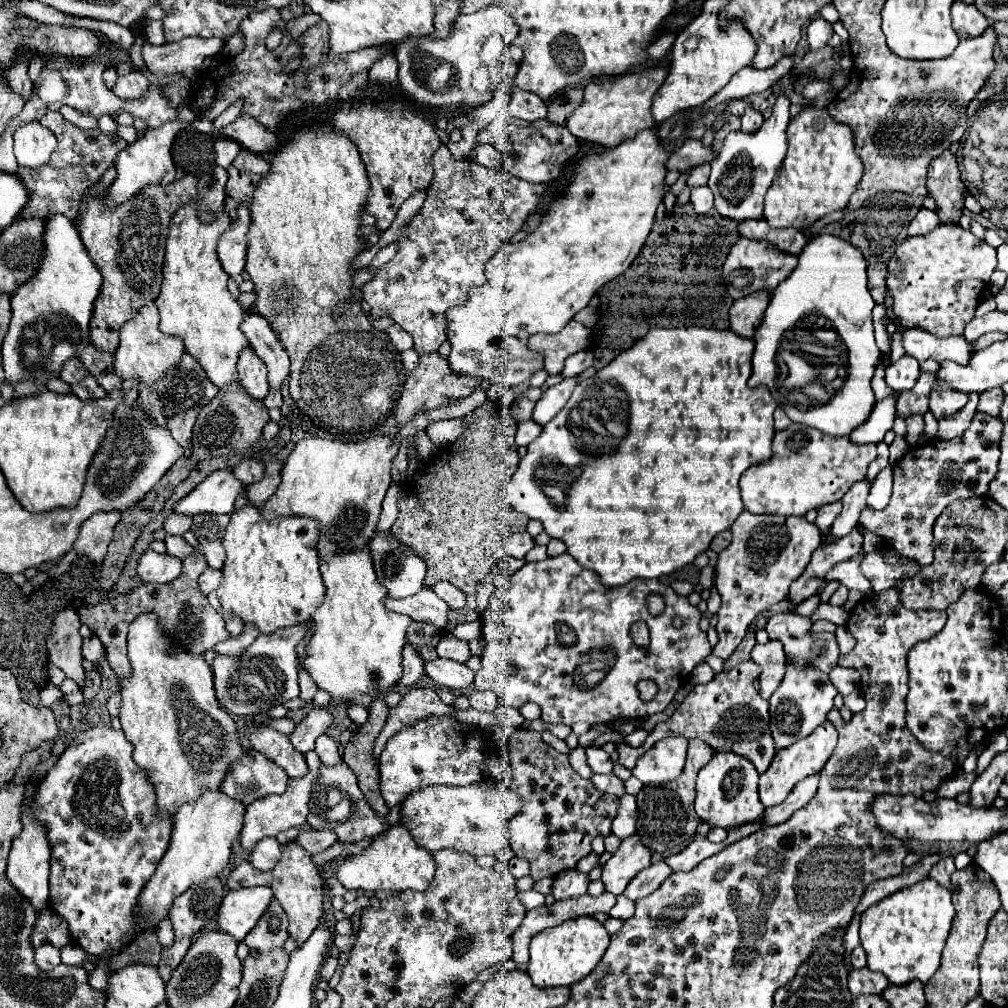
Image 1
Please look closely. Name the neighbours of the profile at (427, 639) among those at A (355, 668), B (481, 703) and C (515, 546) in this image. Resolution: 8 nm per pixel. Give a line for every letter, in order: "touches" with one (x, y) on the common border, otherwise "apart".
A: touches (407, 630)
B: apart
C: apart

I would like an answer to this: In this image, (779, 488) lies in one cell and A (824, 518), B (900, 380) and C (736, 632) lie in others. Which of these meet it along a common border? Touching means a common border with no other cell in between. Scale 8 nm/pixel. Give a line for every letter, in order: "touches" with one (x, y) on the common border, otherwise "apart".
A: touches (828, 503)
B: apart
C: touches (773, 514)

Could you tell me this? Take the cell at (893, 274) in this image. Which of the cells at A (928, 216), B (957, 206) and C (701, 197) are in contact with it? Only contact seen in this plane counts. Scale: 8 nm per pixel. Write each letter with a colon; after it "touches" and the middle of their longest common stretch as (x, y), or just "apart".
A: touches (925, 234)
B: touches (948, 224)
C: apart

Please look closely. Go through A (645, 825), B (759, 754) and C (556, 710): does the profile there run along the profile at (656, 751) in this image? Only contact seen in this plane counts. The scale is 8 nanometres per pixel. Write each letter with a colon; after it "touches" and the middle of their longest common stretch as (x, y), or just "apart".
A: touches (677, 776)
B: touches (656, 743)
C: apart

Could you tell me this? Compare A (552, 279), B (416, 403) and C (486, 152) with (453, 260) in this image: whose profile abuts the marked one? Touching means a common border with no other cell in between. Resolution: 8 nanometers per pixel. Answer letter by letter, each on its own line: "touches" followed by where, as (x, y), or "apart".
A: touches (470, 289)
B: touches (428, 353)
C: touches (484, 165)

